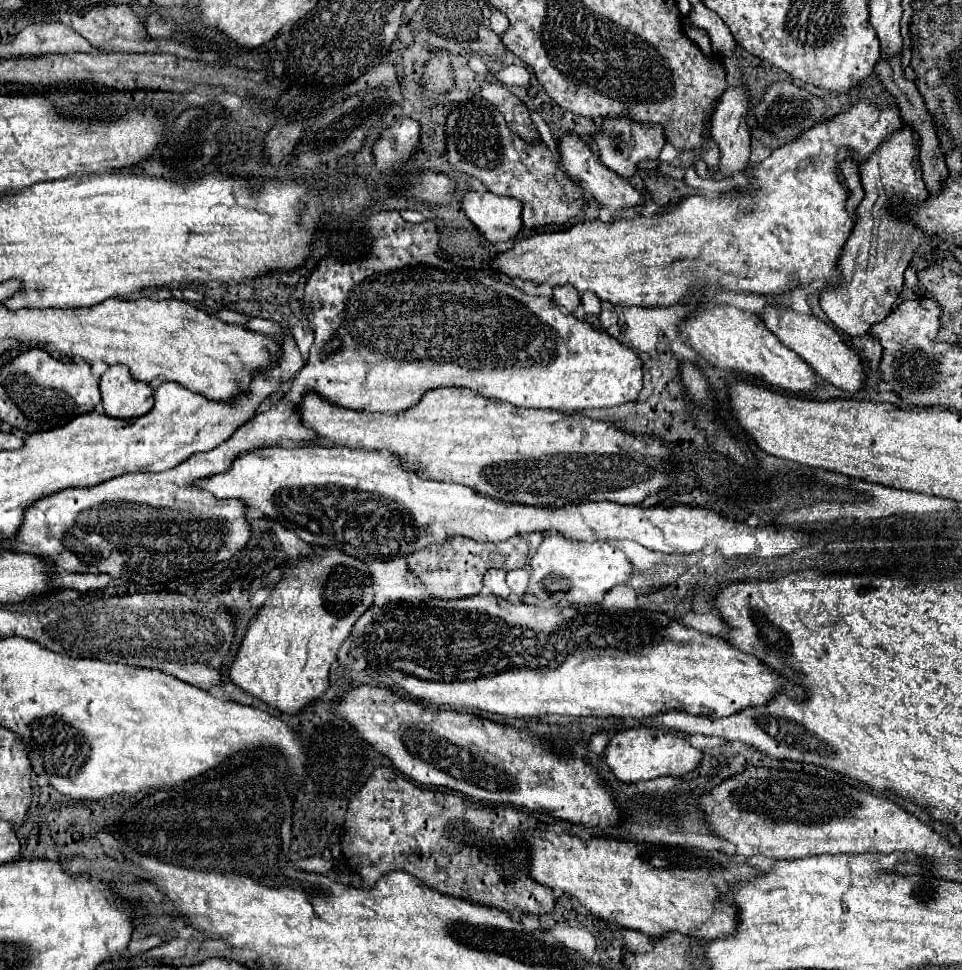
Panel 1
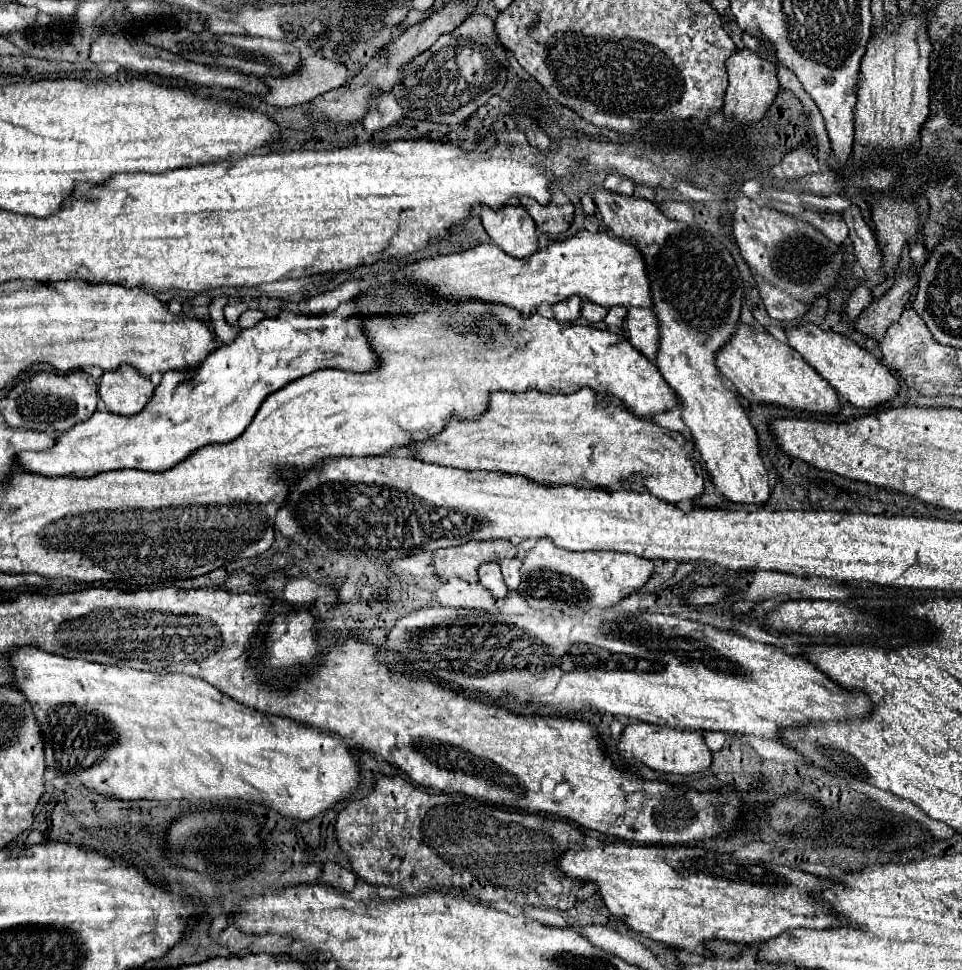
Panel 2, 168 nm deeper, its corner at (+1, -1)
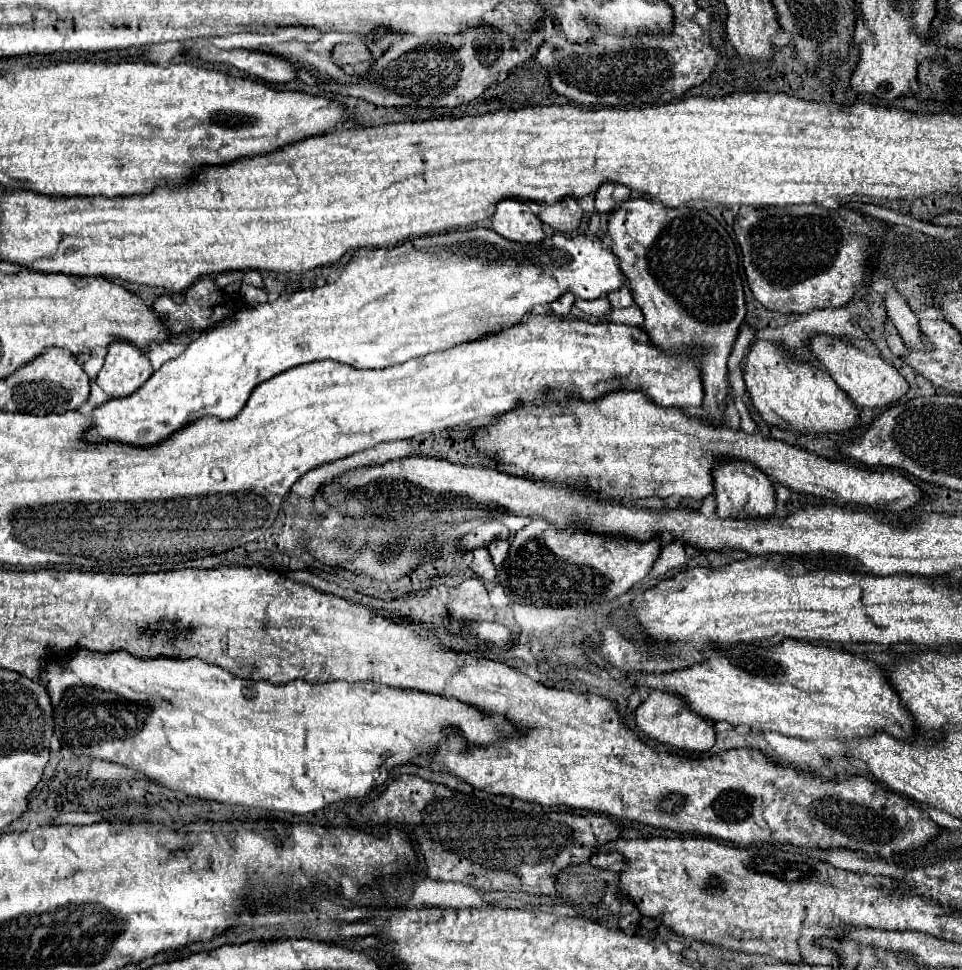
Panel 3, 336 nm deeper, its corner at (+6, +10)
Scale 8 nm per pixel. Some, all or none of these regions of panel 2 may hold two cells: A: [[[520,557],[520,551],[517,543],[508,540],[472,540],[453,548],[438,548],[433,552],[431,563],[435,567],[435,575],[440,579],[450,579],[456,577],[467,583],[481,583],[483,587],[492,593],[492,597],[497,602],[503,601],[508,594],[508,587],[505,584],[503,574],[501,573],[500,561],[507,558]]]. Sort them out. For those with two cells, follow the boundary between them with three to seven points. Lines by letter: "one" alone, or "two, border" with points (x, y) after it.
A: two, border (497, 563), (484, 562), (477, 569), (478, 581)

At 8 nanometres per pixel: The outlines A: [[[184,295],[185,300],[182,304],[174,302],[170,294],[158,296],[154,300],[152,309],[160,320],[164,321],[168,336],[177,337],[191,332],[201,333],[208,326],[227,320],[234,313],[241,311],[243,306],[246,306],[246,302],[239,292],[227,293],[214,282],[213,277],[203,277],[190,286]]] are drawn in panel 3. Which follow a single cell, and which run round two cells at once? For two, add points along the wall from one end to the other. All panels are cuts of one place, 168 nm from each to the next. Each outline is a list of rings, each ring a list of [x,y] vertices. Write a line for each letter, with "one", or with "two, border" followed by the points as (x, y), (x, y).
A: one

